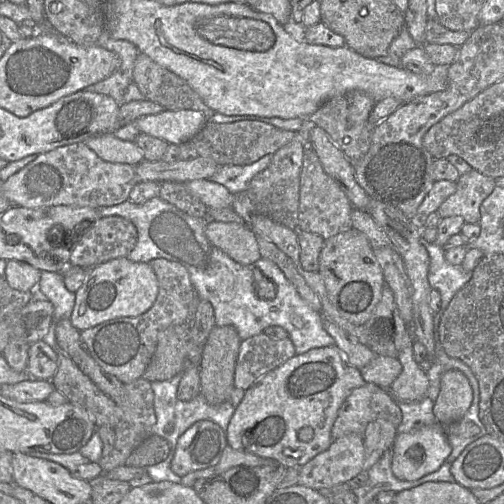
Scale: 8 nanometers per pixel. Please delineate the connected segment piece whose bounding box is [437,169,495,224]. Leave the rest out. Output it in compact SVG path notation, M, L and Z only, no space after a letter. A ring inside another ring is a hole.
M475 169L460 175L456 191L438 208L441 218L461 216L465 223L476 224L481 219L480 206L495 187L495 179Z

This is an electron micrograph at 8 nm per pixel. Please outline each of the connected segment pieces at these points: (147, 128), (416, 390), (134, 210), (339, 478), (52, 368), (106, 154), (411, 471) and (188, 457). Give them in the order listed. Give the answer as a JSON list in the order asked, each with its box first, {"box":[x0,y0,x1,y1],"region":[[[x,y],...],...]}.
[{"box":[134,109,207,145],"region":[[[164,109],[158,114],[139,117],[134,122],[141,133],[180,145],[190,142],[207,120],[200,111]]]},{"box":[389,342,429,402],"region":[[[408,342],[397,356],[402,371],[389,388],[396,401],[416,402],[427,396],[429,379],[413,358],[412,342]]]},{"box":[99,197,334,354],"region":[[[159,197],[152,198],[144,204],[136,204],[127,200],[118,205],[102,207],[99,209],[99,213],[100,217],[126,218],[136,226],[138,240],[134,249],[127,256],[131,261],[149,263],[154,259],[164,258],[182,264],[190,274],[191,283],[198,298],[206,300],[212,305],[215,326],[233,326],[242,341],[263,333],[267,327],[279,326],[287,332],[296,354],[334,345],[334,339],[324,329],[321,313],[313,310],[301,298],[295,287],[274,262],[260,258],[251,265],[241,265],[209,242],[205,235],[208,218],[190,216]]]},{"box":[298,434,364,490],"region":[[[346,434],[299,468],[298,484],[313,490],[347,483],[364,471],[364,439]]]},{"box":[26,340,58,381],"region":[[[44,340],[30,345],[26,370],[36,380],[51,381],[58,369],[58,354]]]},{"box":[83,132,144,166],"region":[[[113,132],[92,136],[83,143],[106,162],[136,166],[144,160],[143,152],[134,142],[121,140]]]},{"box":[391,423,452,481],"region":[[[435,423],[408,433],[398,433],[392,446],[391,469],[402,481],[413,481],[437,471],[452,451],[443,425]]]},{"box":[171,421,226,478],"region":[[[197,421],[179,437],[171,469],[182,478],[190,472],[214,466],[226,446],[226,433],[217,423]]]}]

